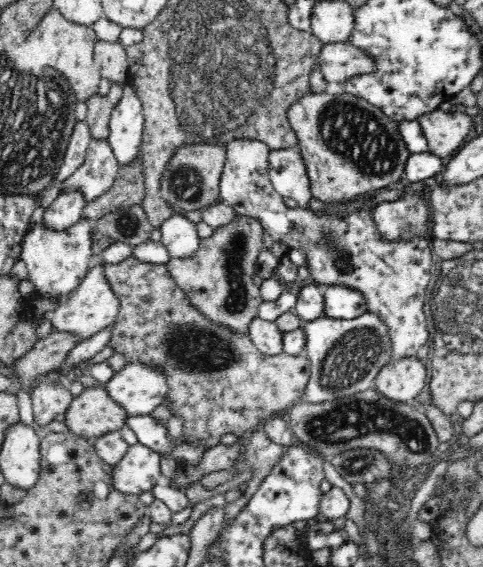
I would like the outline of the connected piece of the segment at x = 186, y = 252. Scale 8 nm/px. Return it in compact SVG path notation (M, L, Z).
M171 216L159 227L160 241L167 247L171 258L191 256L198 249L200 238L195 224L181 216Z

